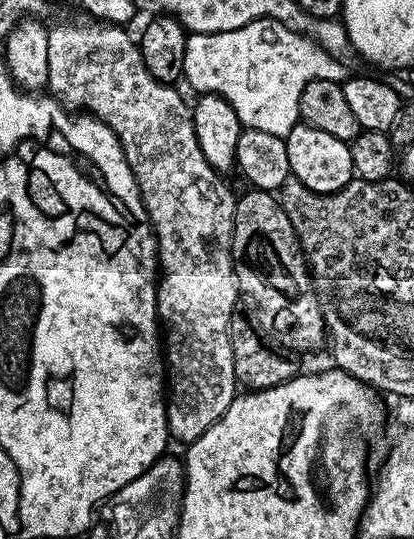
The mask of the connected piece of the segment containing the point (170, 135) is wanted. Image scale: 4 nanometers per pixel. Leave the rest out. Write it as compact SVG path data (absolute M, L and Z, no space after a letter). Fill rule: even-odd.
M86 21L87 23L51 23L47 36L49 37L49 77L47 87L50 94L58 99L64 107L75 113L86 113L95 116L119 139L123 146L125 161L133 173L133 177L139 186L139 192L143 198L143 204L147 215L151 218L151 227L155 230L155 241L159 248L159 271L157 286L155 288L155 310L161 324L161 347L165 352L165 402L167 405L167 434L172 440L175 439L182 445L189 445L205 433L205 429L212 427L218 419L229 409L229 405L237 394L237 384L233 373L233 349L231 348L231 316L236 314L235 302L241 299L239 285L235 281L235 266L231 264L231 230L235 224L235 200L229 188L223 184L224 176L211 167L205 159L205 154L198 144L197 135L194 132L194 121L192 119L192 108L181 96L175 92L174 86L158 83L145 69L145 61L139 52L139 44L134 38L126 35L122 26L102 21Z

